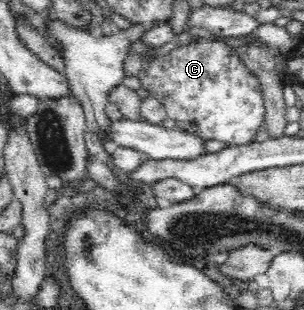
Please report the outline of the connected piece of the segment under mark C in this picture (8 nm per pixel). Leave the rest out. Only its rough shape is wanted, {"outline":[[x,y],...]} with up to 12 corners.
{"outline":[[218,38],[144,60],[135,75],[181,131],[254,143],[262,84]]}

